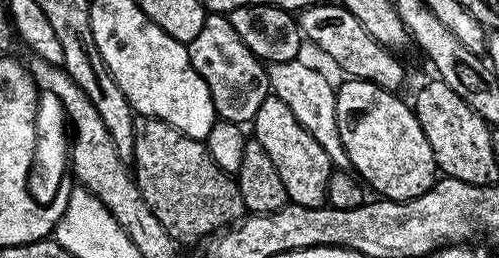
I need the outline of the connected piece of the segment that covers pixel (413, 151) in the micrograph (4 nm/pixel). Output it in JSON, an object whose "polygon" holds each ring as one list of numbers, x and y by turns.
{"polygon":[[348,78,347,83,338,84,335,93,337,105,337,129,341,133,341,141,345,145,345,153,349,153,351,167,360,179,376,196,395,199,404,203,407,199,421,197,435,183,437,168,433,149,429,149,429,141,425,141,425,133,417,121,414,110,407,107,398,98,398,94,381,89,364,79]]}

